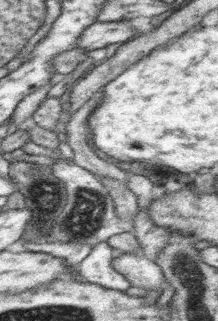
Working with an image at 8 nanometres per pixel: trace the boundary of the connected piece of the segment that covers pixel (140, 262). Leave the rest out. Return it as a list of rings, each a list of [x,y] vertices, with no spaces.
[[[117,252],[112,260],[112,266],[128,280],[131,286],[162,293],[168,285],[155,261],[140,253]]]

